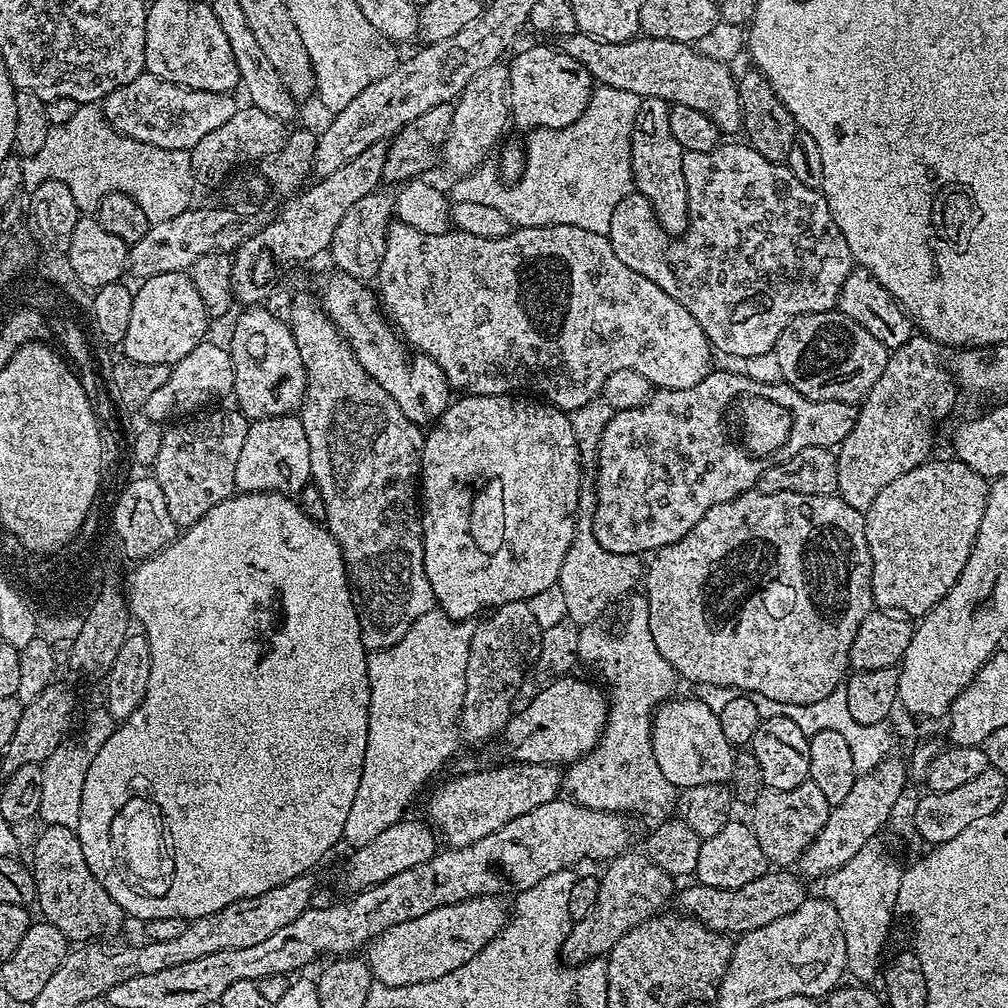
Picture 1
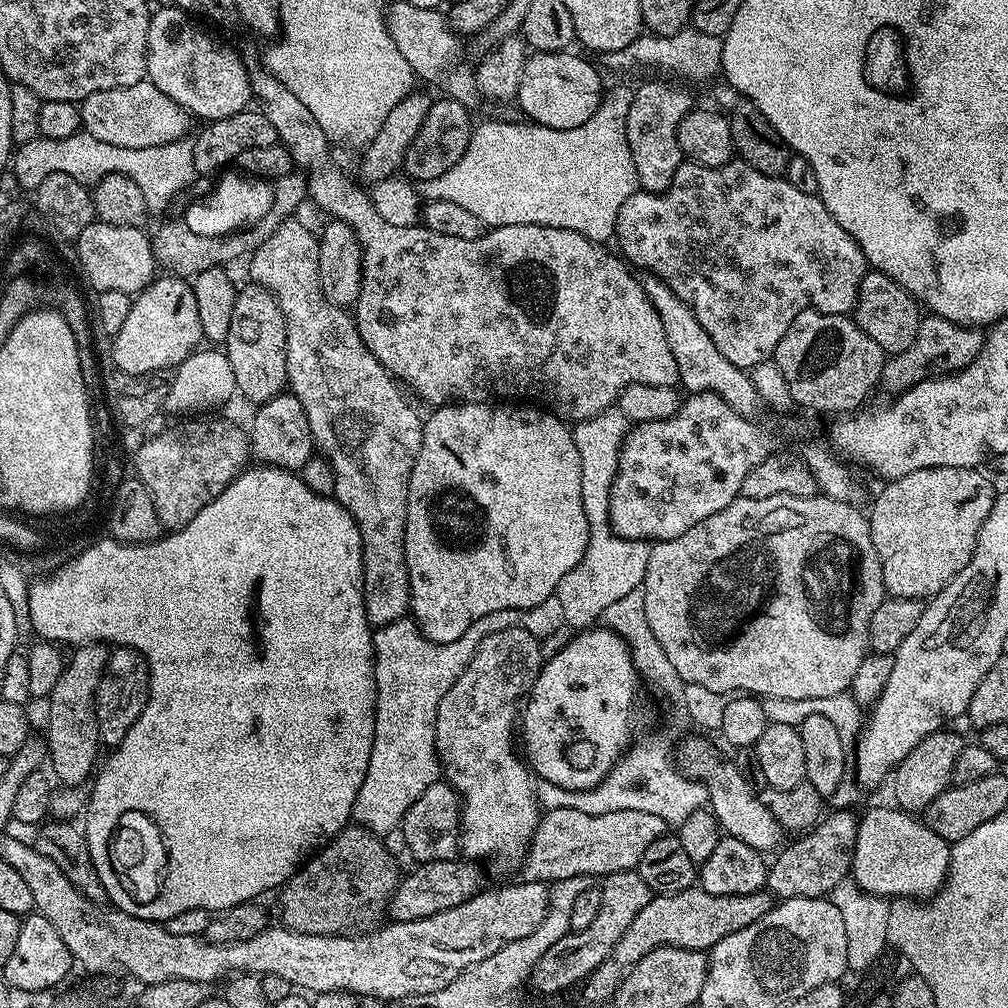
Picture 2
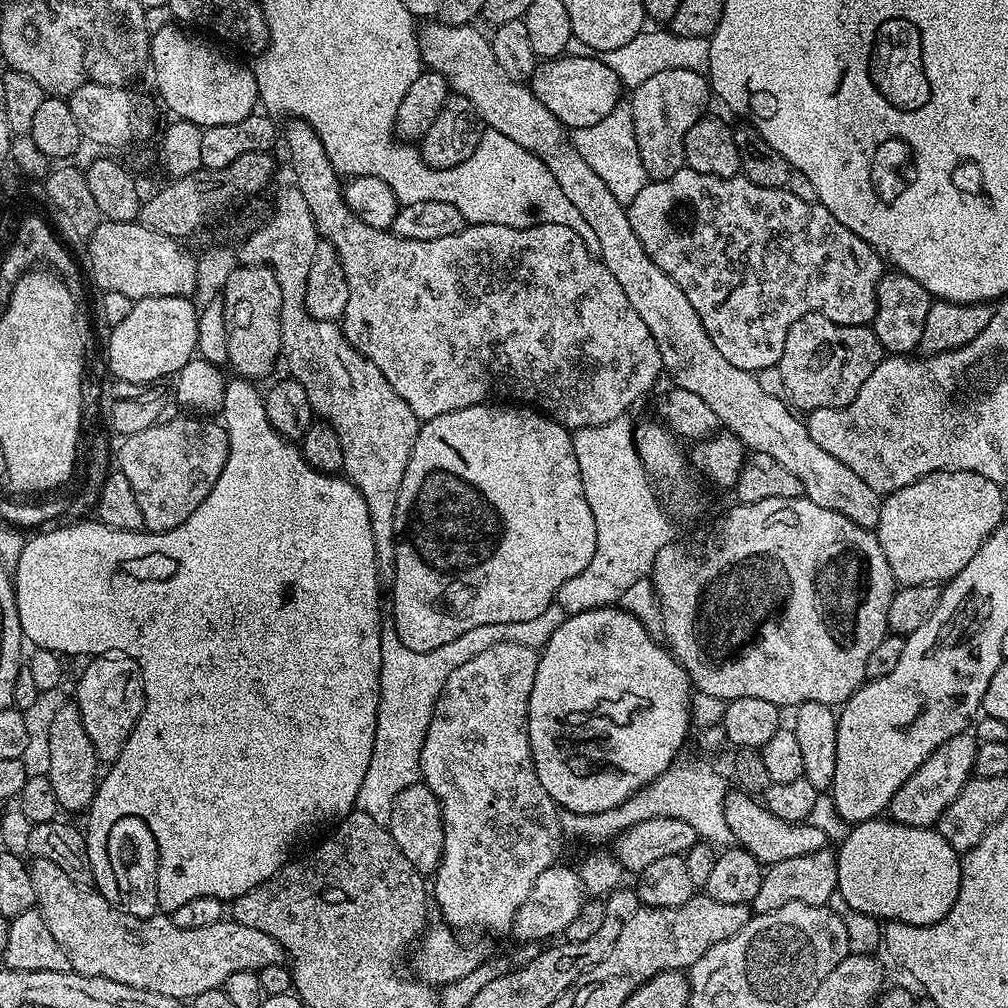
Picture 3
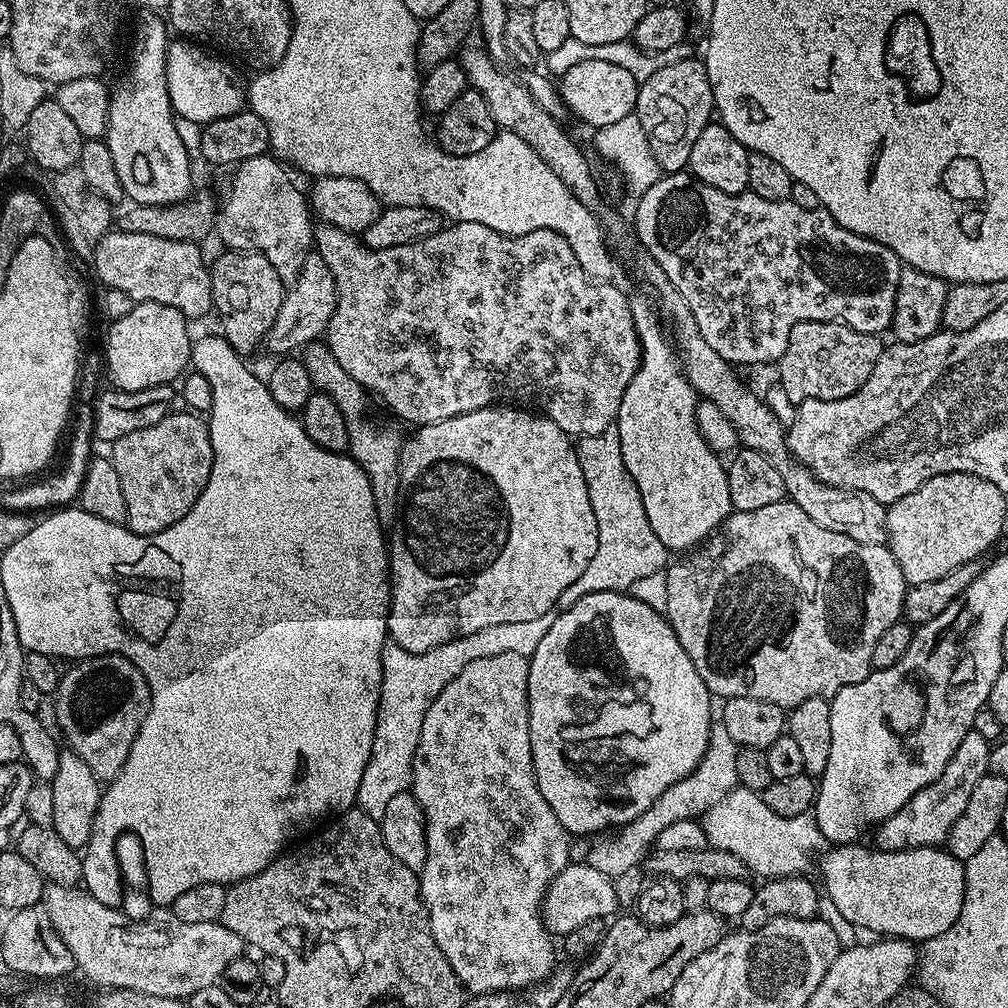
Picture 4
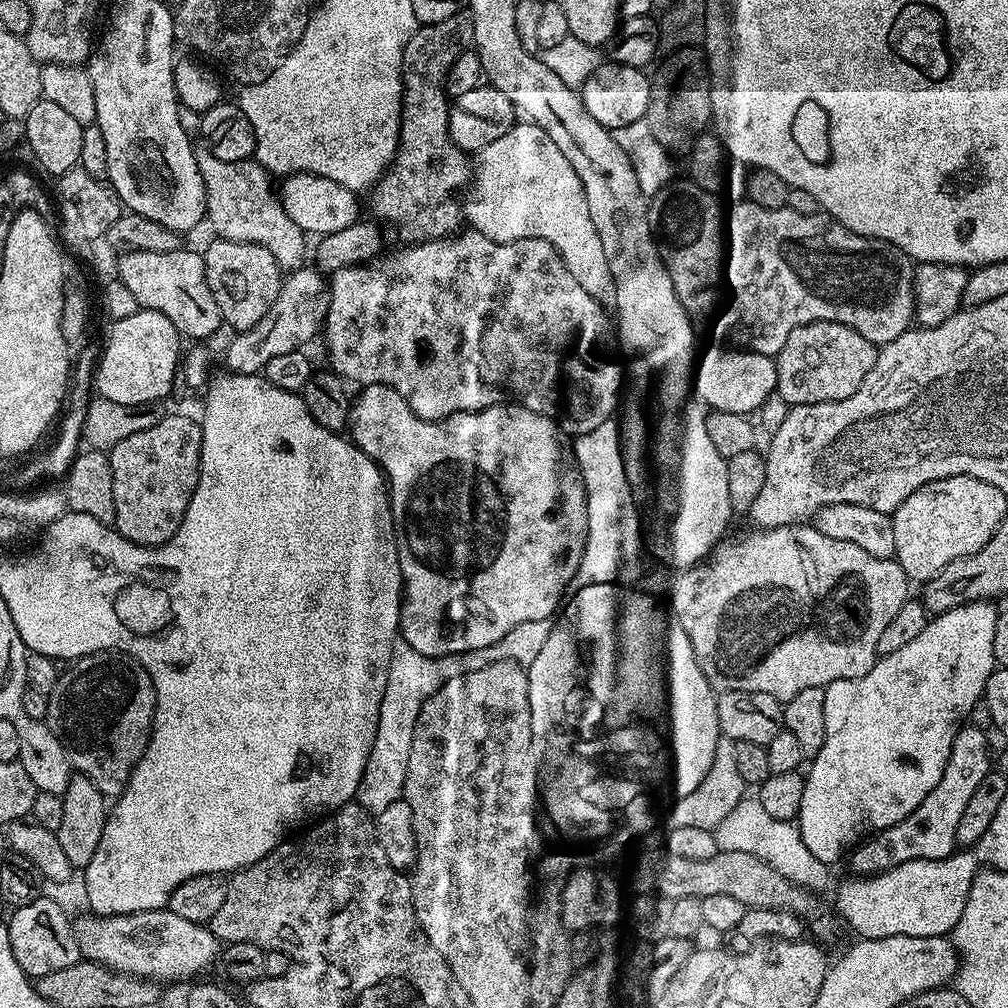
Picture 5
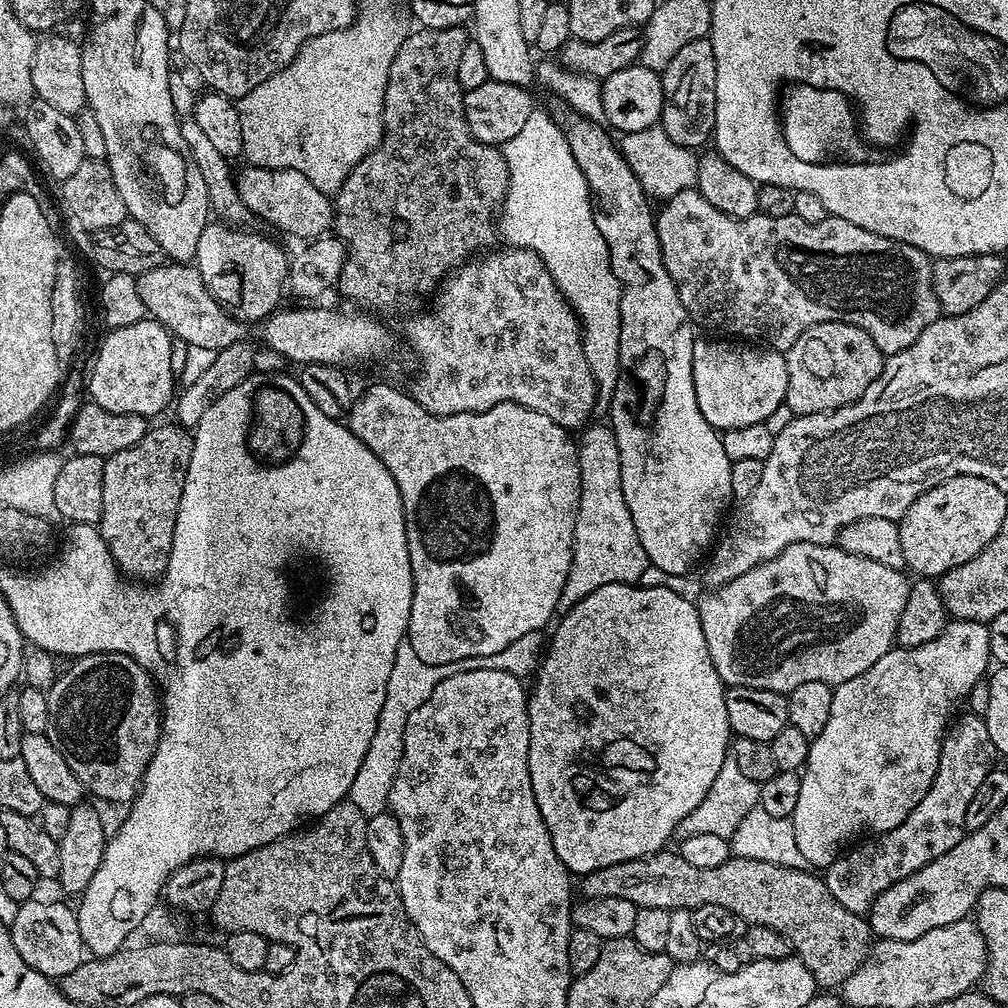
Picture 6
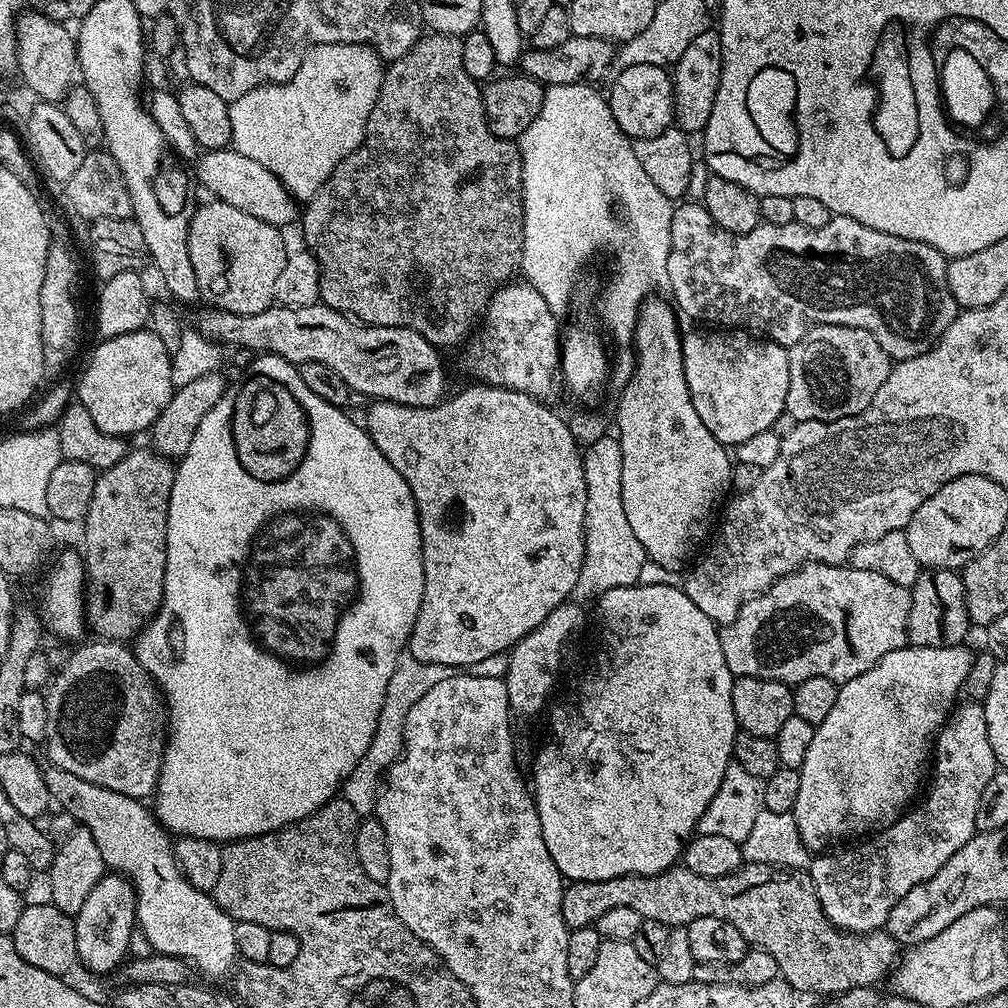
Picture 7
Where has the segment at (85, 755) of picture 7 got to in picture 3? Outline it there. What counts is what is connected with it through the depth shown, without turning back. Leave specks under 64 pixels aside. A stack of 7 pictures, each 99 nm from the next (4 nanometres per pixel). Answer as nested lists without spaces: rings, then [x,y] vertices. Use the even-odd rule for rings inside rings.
[[[100,654],[89,660],[92,661],[76,684],[74,703],[86,734],[90,734],[90,742],[94,742],[97,758],[111,762],[122,754],[122,746],[126,746],[133,726],[144,713],[144,683],[140,680],[139,666],[128,656]]]

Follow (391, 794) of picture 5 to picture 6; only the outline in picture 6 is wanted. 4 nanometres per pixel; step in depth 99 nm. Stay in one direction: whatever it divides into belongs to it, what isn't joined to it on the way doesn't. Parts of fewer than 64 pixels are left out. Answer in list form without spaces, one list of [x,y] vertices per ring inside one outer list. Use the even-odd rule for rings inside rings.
[[[543,631],[522,634],[518,642],[510,642],[506,650],[498,650],[498,654],[466,658],[456,664],[427,664],[414,654],[407,642],[398,646],[398,654],[394,654],[394,666],[390,670],[390,682],[386,682],[386,702],[382,702],[382,714],[378,714],[378,722],[374,726],[374,738],[370,738],[370,750],[366,750],[366,758],[362,758],[362,767],[354,777],[354,786],[350,786],[346,797],[364,816],[377,816],[389,811],[388,799],[394,786],[394,778],[398,774],[398,766],[402,762],[402,750],[406,738],[406,722],[410,722],[410,714],[434,694],[434,686],[448,676],[459,672],[473,672],[479,668],[486,670],[506,670],[521,678],[531,677],[540,666],[546,651],[546,636]]]

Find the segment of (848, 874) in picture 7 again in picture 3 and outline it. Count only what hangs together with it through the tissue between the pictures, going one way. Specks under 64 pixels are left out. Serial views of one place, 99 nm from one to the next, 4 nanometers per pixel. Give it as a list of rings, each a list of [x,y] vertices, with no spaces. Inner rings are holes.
[[[965,730],[954,734],[954,738],[946,738],[902,786],[893,794],[891,802],[888,804],[886,812],[891,819],[902,826],[914,826],[915,828],[930,828],[939,825],[940,815],[958,798],[962,786],[973,775],[972,767],[976,757],[978,741],[971,731]]]

